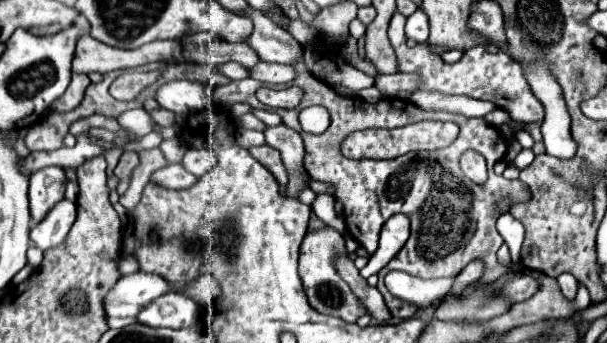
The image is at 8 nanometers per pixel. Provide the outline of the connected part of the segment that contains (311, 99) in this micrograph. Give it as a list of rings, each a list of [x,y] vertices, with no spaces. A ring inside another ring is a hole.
[[[304,61],[294,67],[298,71],[298,77],[286,85],[286,87],[300,87],[302,89],[302,101],[294,109],[274,109],[284,125],[296,129],[302,133],[304,147],[306,147],[306,171],[316,181],[330,181],[334,185],[334,197],[344,203],[344,221],[354,239],[360,241],[360,245],[374,253],[380,239],[382,225],[396,213],[404,213],[410,219],[410,239],[406,245],[398,251],[398,255],[378,273],[378,291],[382,293],[390,313],[396,319],[410,319],[416,313],[416,307],[410,303],[404,303],[390,295],[390,291],[384,285],[384,277],[388,271],[398,269],[406,271],[416,277],[432,279],[432,277],[452,277],[458,275],[464,269],[462,253],[468,241],[472,239],[476,231],[476,221],[482,211],[494,209],[498,199],[508,197],[510,207],[516,203],[528,201],[530,189],[520,181],[508,181],[504,177],[498,177],[494,173],[494,163],[502,161],[508,151],[508,141],[500,137],[498,129],[488,125],[484,119],[478,117],[464,117],[456,113],[444,113],[444,111],[420,111],[422,107],[414,103],[404,103],[400,99],[380,99],[378,103],[370,105],[362,101],[362,97],[344,97],[338,95],[334,87],[320,81],[318,77],[310,75],[306,71]],[[310,105],[322,105],[328,109],[332,123],[330,127],[320,133],[312,135],[302,131],[298,123],[298,113],[304,107]],[[420,119],[436,119],[436,121],[454,121],[460,127],[458,137],[444,149],[436,151],[420,151],[420,153],[408,153],[390,161],[374,161],[374,159],[348,159],[340,153],[342,141],[358,131],[358,129],[396,129],[404,127],[408,123],[416,123]],[[474,149],[488,161],[488,181],[484,185],[476,185],[472,181],[466,181],[466,175],[460,171],[458,157],[466,151]]]

